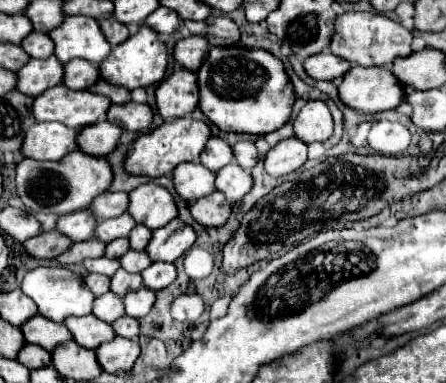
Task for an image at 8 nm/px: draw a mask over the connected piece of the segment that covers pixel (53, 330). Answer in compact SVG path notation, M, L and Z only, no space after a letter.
M33 315L31 319L27 319L21 325L21 331L23 331L23 337L25 337L27 343L39 345L47 351L53 349L53 345L59 345L61 341L71 339L69 331L65 331L63 323L49 321L47 317L41 317L41 315Z

